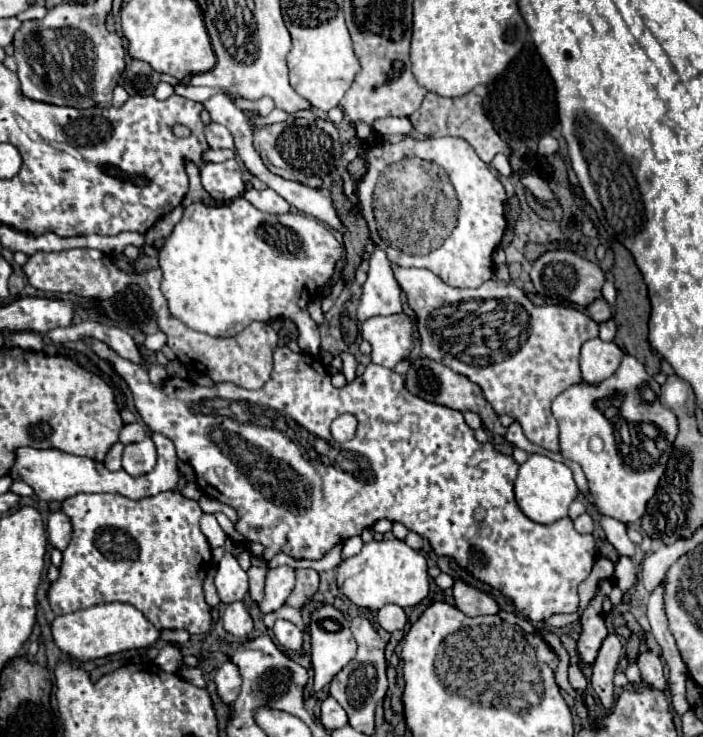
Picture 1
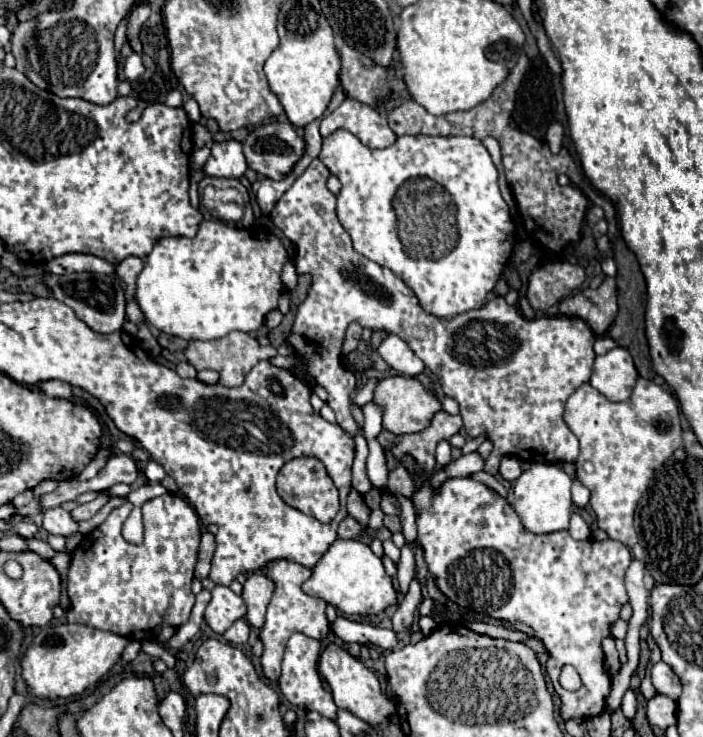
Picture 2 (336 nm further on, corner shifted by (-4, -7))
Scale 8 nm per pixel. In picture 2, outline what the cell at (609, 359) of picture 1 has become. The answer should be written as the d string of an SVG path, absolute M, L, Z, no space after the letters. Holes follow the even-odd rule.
M615 347L599 355L589 383L609 401L627 401L637 381L637 369L625 347Z

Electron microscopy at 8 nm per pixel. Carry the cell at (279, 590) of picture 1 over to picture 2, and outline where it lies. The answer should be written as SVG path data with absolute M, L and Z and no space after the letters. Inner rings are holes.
M255 571L247 577L247 581L243 583L243 601L247 605L247 623L253 625L253 627L261 627L263 621L265 621L265 609L273 597L273 589L275 585L261 573L261 571Z

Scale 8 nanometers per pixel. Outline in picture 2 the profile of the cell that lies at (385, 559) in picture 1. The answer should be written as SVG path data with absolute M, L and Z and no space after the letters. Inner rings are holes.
M337 539L311 569L311 577L301 585L301 589L311 597L327 601L345 615L375 615L397 601L393 579L385 573L381 559L373 555L369 545L357 539Z

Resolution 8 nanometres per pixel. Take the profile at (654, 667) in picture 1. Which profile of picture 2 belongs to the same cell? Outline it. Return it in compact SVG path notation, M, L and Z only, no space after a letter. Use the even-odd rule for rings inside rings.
M659 661L659 663L653 665L651 679L653 679L653 685L655 685L657 693L667 695L673 701L679 699L679 695L681 695L681 681L679 681L679 677L673 673L673 669L665 661Z

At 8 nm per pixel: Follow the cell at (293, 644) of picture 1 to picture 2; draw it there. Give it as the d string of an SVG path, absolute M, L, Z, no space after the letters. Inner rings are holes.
M301 633L291 635L289 641L287 641L285 655L283 655L283 671L281 671L279 687L281 687L281 693L285 695L285 699L291 705L295 705L297 709L317 711L323 717L335 721L337 705L333 703L331 693L327 693L323 689L323 683L321 683L321 677L319 677L319 671L317 671L317 661L319 661L319 641L315 641L311 637L305 637Z

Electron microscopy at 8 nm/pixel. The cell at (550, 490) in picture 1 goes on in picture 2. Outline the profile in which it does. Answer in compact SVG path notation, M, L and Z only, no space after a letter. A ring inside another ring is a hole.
M531 463L513 485L513 509L531 533L553 533L569 527L571 517L571 477L553 463Z

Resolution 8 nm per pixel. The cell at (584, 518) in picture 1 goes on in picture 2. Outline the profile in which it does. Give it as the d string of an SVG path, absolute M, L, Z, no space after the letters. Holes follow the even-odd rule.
M573 513L571 515L571 523L569 523L569 533L573 539L589 539L591 537L591 531L587 527L587 523L583 521L581 515Z

